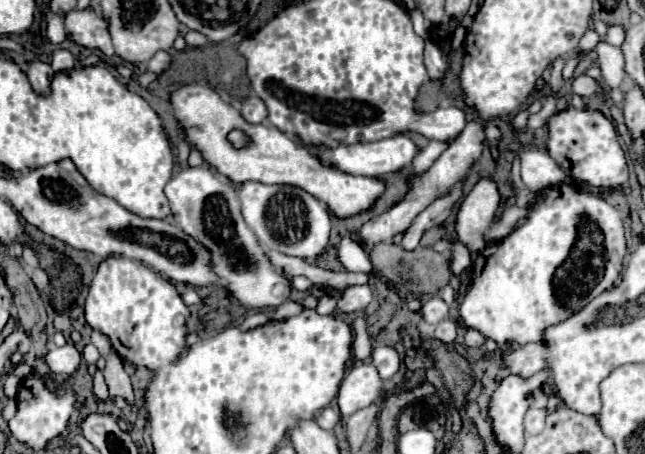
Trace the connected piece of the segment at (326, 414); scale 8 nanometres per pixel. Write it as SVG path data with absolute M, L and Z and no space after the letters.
M324 407L318 415L316 415L316 423L322 427L322 429L334 429L334 425L340 421L340 413L334 411L332 407Z

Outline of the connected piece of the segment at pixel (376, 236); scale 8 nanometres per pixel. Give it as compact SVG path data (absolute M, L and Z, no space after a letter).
M472 121L472 123L468 123L464 127L464 131L450 143L450 147L436 159L436 163L424 175L414 177L410 181L410 185L412 185L410 193L398 205L394 205L388 213L378 215L378 217L374 217L374 219L370 219L368 223L362 225L362 229L360 229L360 243L364 243L364 245L384 243L384 241L390 241L390 237L394 237L398 233L404 233L420 211L424 211L440 193L444 193L448 187L452 187L468 171L468 167L480 157L482 149L484 149L482 121Z

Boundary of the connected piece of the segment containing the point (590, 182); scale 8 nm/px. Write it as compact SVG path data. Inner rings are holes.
M570 105L548 117L546 131L548 131L548 137L546 137L548 155L574 181L584 183L594 189L620 187L628 181L628 163L618 143L616 127L612 119L608 119L602 111L590 109L590 107L576 109Z

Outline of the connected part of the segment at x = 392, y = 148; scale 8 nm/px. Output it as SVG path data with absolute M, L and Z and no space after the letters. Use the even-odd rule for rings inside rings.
M396 135L396 137L388 137L388 139L380 139L380 141L370 141L370 143L356 143L350 147L340 145L338 149L326 149L326 147L310 147L324 165L334 165L344 173L350 175L368 175L368 177L380 177L392 171L400 171L408 165L412 165L414 157L420 153L420 147L406 135Z

